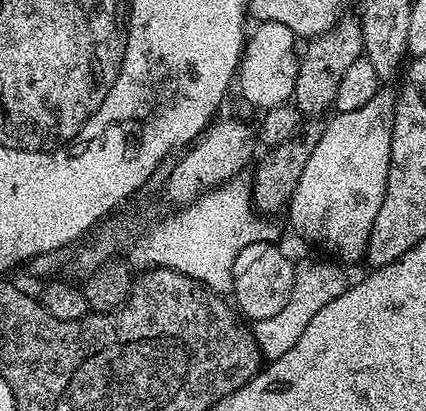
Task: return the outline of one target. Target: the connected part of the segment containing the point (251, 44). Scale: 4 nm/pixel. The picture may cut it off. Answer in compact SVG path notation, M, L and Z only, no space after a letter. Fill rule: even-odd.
M273 21L259 22L256 29L245 40L244 54L238 70L238 89L243 97L258 109L272 109L274 106L287 104L293 95L300 73L297 49L298 38L292 29Z

